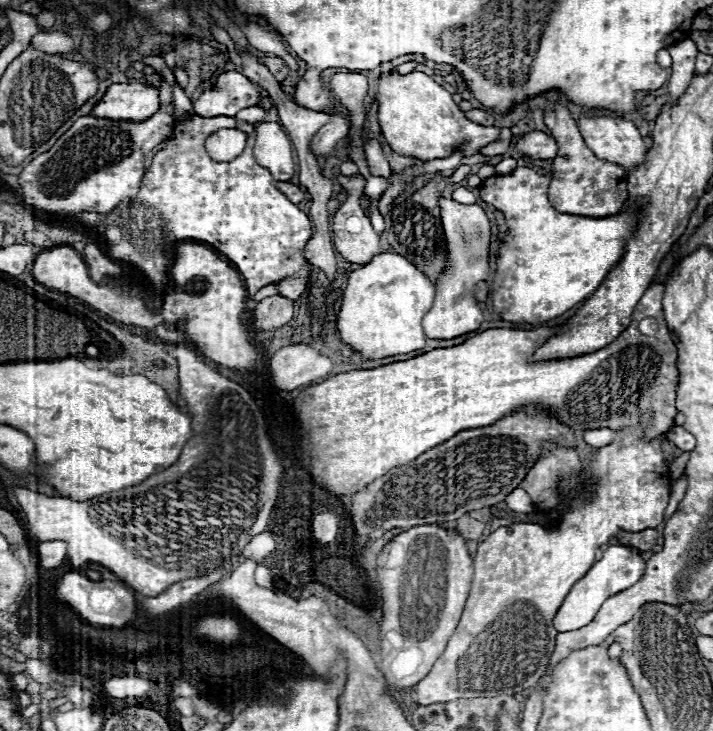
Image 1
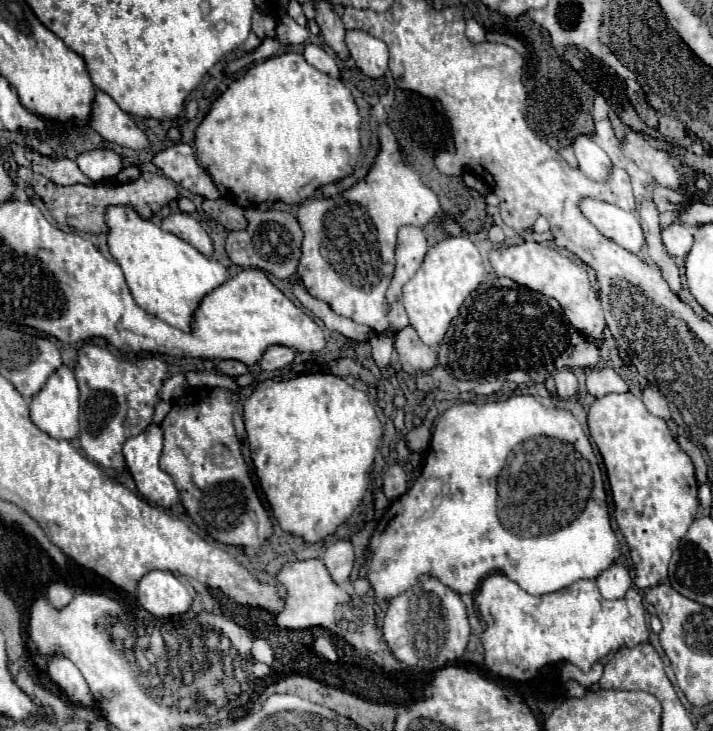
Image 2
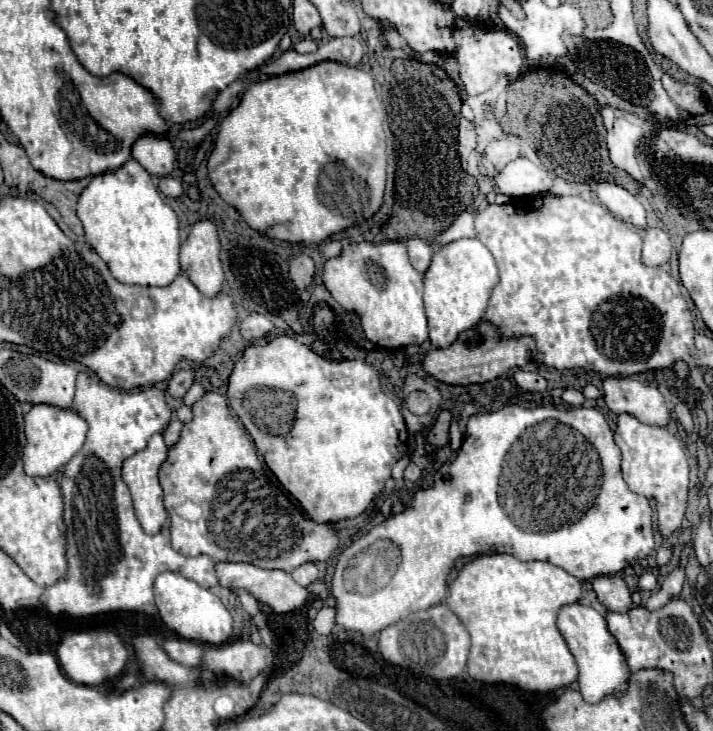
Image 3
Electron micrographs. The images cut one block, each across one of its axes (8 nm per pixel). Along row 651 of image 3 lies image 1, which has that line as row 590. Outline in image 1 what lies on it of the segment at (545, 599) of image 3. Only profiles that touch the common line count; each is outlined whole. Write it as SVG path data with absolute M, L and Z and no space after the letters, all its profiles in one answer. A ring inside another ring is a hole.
M644 412L644 420L640 420L640 424L632 426L632 428L622 428L622 430L616 430L614 432L614 440L602 448L596 448L590 456L590 462L588 466L580 472L580 476L570 476L568 480L560 480L560 492L566 492L566 506L562 508L562 514L560 514L560 524L554 526L554 528L544 528L544 526L532 526L532 524L512 524L512 526L502 526L498 530L494 530L480 546L478 546L478 552L474 556L474 580L472 580L472 590L470 590L470 596L468 596L468 602L466 602L466 608L464 608L464 614L462 614L462 620L456 628L456 632L450 636L448 644L446 644L446 650L442 652L442 656L436 660L436 664L432 666L432 670L428 672L428 676L424 680L420 680L420 684L412 686L412 692L410 692L410 698L418 704L418 706L430 706L430 704L438 704L438 702L450 702L450 700L460 700L460 698L492 698L492 696L500 696L500 694L508 694L508 696L514 696L534 684L538 684L538 680L544 676L546 672L546 666L550 662L550 654L554 650L554 638L556 638L556 630L552 626L552 618L554 614L558 612L560 604L564 602L566 598L566 592L592 568L592 564L596 562L594 558L594 552L610 542L612 538L618 536L620 530L626 530L626 532L642 532L646 528L656 528L662 518L664 518L664 508L668 504L668 492L670 492L670 480L668 480L668 466L664 462L664 450L662 450L662 442L666 440L666 434L660 434L652 440L648 440L644 436L646 428L652 424L652 414L650 412Z

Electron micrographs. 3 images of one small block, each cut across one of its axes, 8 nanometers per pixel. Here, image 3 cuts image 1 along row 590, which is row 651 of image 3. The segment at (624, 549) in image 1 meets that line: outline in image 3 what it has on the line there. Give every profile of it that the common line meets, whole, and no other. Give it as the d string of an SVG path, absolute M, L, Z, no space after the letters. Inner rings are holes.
M574 602L560 608L560 614L556 616L556 626L562 638L568 642L572 656L576 658L580 694L586 702L594 704L594 702L600 702L606 694L620 694L626 690L630 670L626 666L626 658L620 646L616 644L614 636L606 628L604 616L600 616L592 606Z

